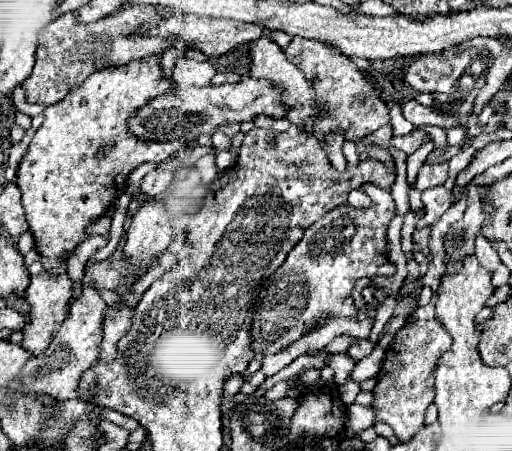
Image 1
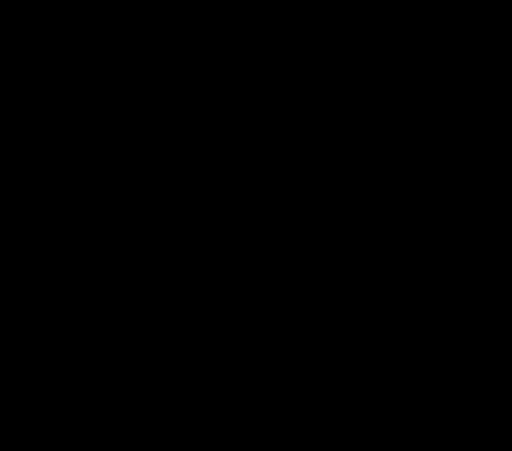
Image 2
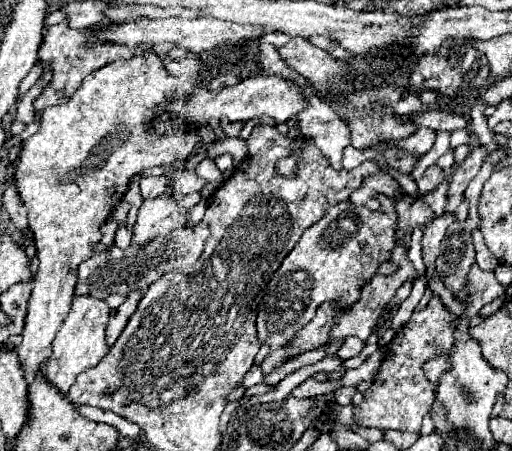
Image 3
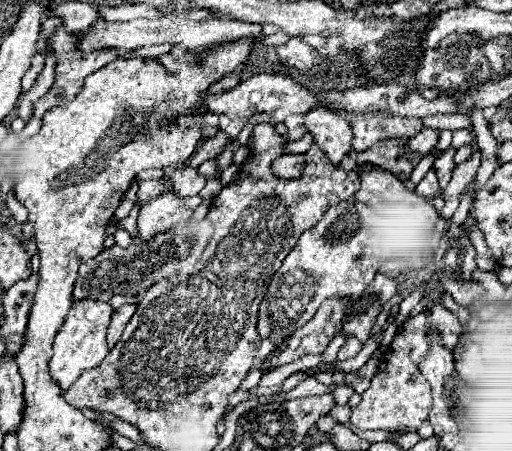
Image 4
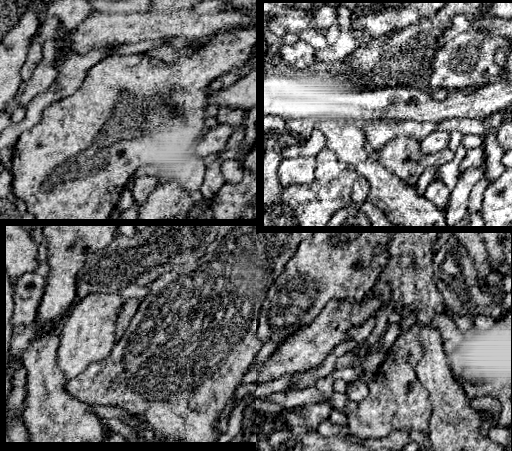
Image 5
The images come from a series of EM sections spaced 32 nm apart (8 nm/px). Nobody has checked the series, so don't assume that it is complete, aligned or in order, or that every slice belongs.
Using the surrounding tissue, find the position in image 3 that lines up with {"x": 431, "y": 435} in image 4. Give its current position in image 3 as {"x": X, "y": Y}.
{"x": 431, "y": 435}

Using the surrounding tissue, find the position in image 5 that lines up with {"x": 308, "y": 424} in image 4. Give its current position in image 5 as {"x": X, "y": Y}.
{"x": 307, "y": 431}

